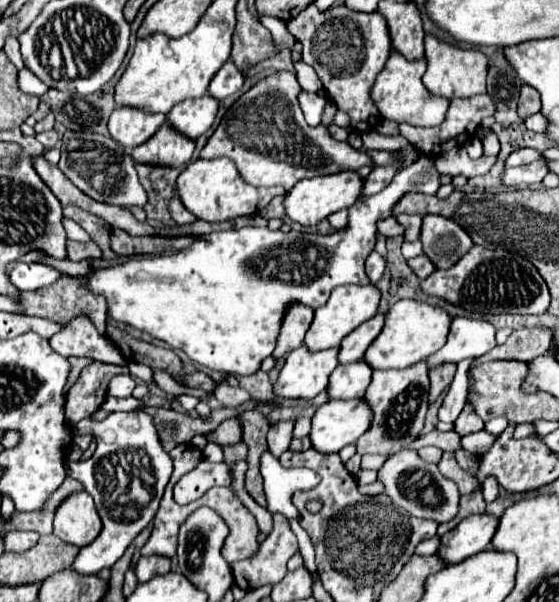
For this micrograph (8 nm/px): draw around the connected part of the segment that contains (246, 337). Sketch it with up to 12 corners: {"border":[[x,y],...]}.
{"border":[[421,155],[331,235],[241,227],[91,269],[125,321],[255,375],[289,305],[367,285],[377,221],[435,195]]}

